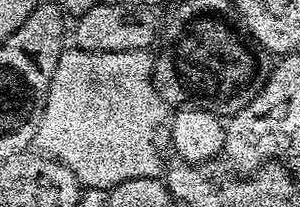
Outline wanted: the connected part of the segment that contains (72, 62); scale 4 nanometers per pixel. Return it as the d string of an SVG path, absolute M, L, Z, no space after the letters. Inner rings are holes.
M69 47L59 59L51 79L47 107L39 123L36 144L48 156L71 167L82 186L111 190L119 183L127 183L127 179L162 176L162 154L156 147L151 147L151 143L155 139L155 131L166 120L167 107L159 107L161 96L157 91L151 91L154 58L149 55L139 50L129 53L93 53L91 50ZM63 143L83 145L89 155L63 155Z

